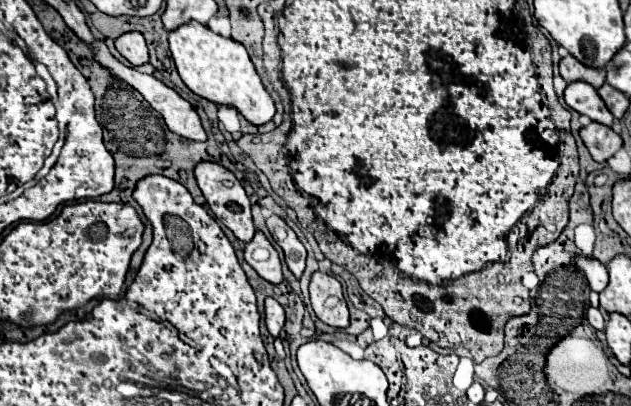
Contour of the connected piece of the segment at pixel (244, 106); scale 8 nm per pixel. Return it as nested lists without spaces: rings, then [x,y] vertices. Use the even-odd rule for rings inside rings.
[[[188,23],[178,27],[178,31],[168,33],[170,53],[176,63],[176,69],[182,81],[200,97],[216,103],[216,105],[232,105],[236,107],[250,123],[262,125],[274,115],[274,101],[266,93],[254,63],[248,57],[248,51],[242,43],[232,37],[222,37],[212,33],[210,27],[202,27],[202,23]]]

